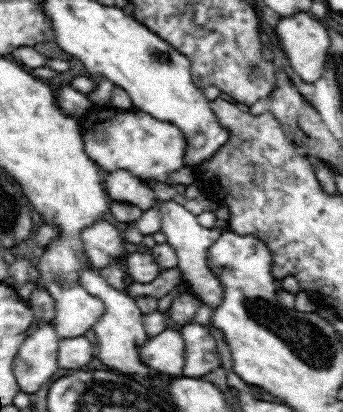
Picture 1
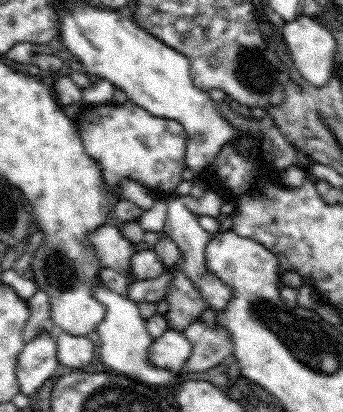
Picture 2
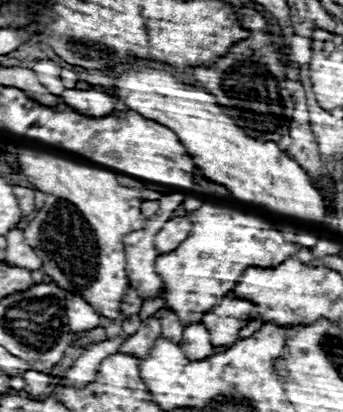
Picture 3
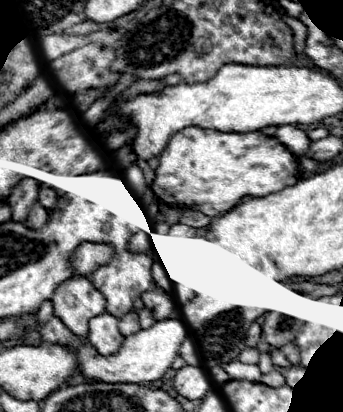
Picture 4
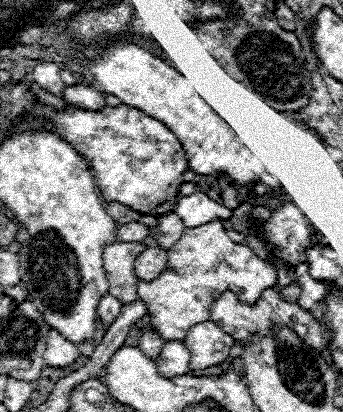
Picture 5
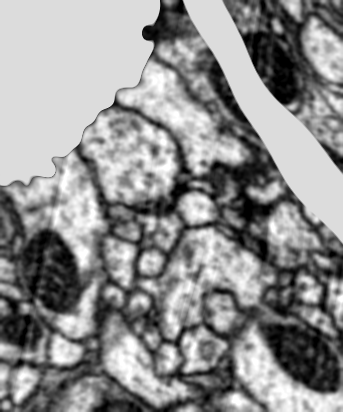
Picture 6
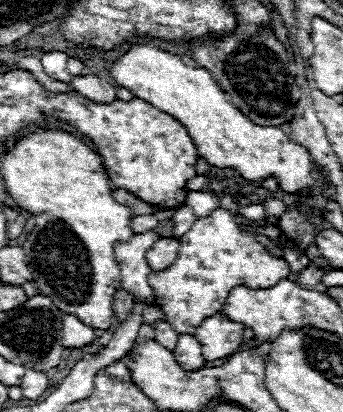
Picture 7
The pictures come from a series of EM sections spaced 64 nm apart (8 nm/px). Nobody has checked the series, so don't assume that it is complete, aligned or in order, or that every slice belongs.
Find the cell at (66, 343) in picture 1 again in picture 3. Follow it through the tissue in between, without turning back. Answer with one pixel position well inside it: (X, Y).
(81, 317)

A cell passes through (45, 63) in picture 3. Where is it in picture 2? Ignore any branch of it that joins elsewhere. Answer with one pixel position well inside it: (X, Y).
(68, 93)

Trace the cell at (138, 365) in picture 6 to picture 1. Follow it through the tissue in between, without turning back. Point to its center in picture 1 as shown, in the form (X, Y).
(119, 332)

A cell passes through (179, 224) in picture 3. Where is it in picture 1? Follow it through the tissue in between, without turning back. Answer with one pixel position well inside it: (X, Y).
(141, 268)

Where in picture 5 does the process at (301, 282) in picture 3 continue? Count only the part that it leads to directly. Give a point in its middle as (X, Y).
(240, 320)

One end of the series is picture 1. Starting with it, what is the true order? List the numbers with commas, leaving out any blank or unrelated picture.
1, 2, 4, 6, 5, 7, 3

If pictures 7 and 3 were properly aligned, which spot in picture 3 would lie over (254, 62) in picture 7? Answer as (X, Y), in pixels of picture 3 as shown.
(249, 75)

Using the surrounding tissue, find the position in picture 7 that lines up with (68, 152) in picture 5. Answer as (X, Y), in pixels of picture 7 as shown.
(79, 143)

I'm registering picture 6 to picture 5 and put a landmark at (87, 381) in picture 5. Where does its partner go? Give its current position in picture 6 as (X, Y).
(96, 373)

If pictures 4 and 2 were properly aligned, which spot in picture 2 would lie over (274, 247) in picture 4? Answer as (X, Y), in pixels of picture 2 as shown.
(52, 185)

